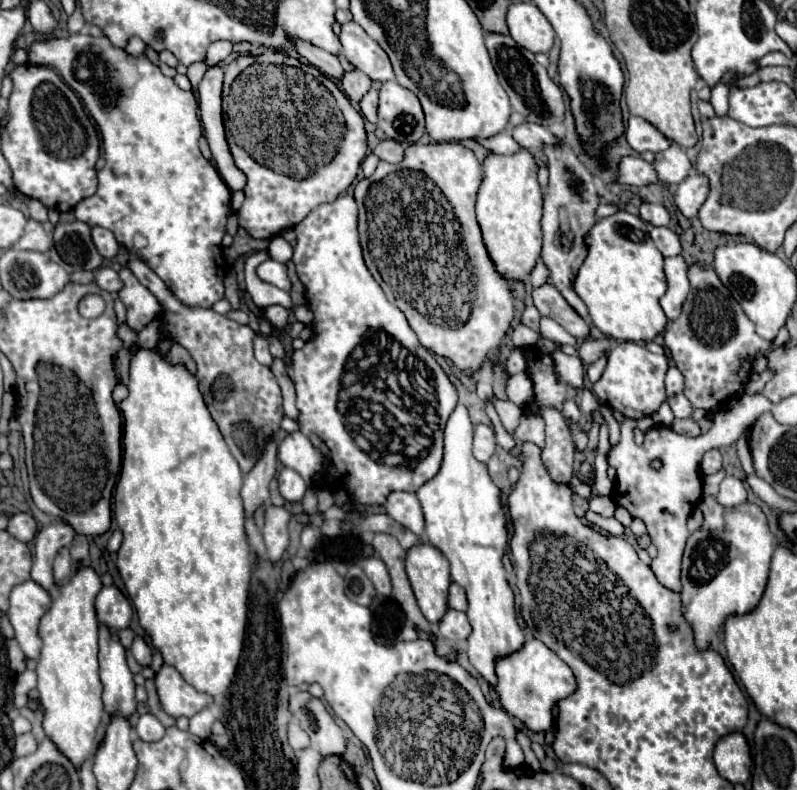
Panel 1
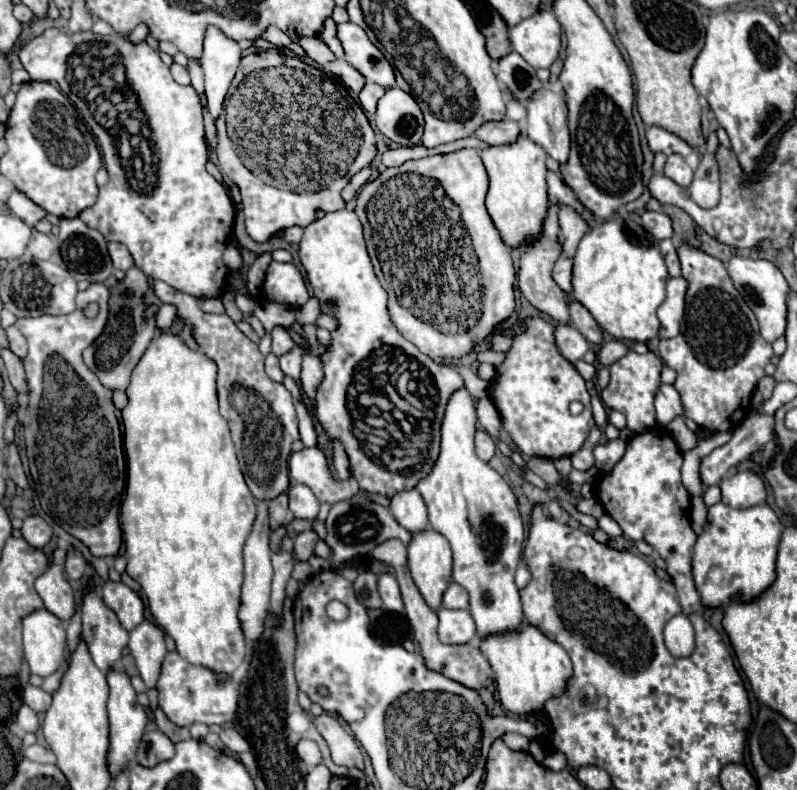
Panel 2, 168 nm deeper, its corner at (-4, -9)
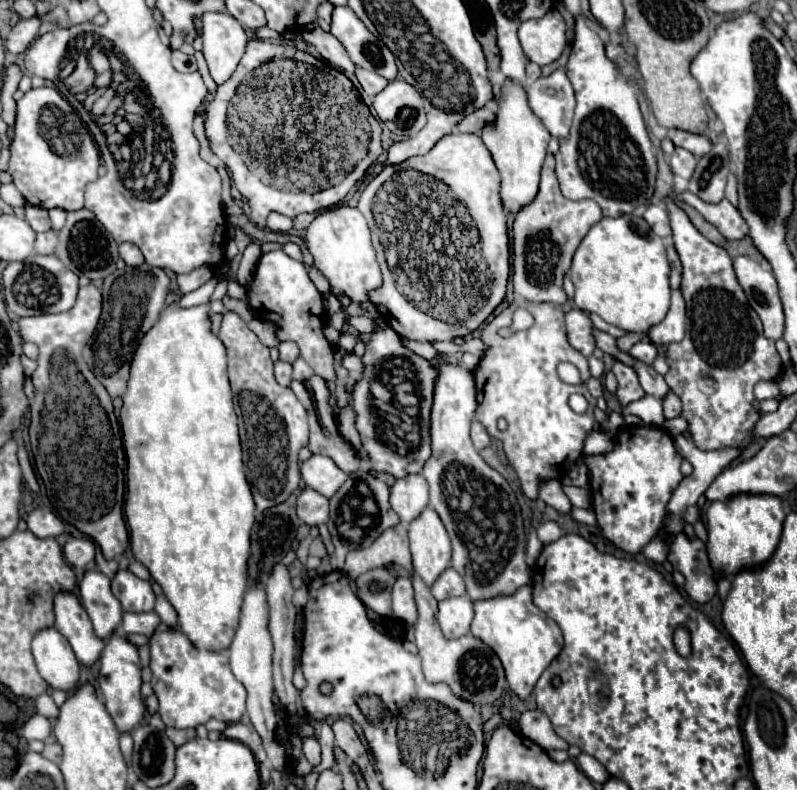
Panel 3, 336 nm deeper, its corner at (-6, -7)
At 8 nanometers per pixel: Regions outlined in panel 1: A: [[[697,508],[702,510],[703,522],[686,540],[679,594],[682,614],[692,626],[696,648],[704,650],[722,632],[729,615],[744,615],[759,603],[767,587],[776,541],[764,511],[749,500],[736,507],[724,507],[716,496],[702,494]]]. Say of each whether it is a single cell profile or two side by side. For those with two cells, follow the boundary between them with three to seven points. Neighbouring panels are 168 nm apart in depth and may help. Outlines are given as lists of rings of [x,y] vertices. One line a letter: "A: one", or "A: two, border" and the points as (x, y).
A: one

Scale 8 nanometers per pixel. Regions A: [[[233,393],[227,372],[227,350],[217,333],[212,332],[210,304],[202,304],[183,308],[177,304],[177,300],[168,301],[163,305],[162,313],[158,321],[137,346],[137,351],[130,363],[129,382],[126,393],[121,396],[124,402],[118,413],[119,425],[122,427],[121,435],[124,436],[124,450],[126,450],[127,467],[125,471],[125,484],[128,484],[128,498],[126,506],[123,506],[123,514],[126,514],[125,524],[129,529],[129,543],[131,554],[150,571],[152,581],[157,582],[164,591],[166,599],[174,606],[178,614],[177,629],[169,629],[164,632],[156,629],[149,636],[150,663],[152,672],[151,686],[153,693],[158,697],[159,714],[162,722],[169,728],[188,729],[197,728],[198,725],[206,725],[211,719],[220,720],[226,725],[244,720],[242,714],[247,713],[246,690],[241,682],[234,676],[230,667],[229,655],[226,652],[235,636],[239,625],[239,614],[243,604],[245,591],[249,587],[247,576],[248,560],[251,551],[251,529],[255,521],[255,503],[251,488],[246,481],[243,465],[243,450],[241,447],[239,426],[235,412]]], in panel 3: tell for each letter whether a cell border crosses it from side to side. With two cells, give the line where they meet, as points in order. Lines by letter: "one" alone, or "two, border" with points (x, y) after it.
A: two, border (178, 627), (198, 648), (213, 651), (222, 650), (225, 652)

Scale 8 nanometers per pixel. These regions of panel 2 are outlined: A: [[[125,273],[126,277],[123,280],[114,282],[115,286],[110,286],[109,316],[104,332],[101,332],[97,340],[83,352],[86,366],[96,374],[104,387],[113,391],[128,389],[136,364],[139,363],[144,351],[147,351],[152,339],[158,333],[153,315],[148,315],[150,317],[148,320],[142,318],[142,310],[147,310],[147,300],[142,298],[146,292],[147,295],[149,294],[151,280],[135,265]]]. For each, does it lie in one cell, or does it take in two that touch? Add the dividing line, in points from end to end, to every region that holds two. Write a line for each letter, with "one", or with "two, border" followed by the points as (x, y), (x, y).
A: one

